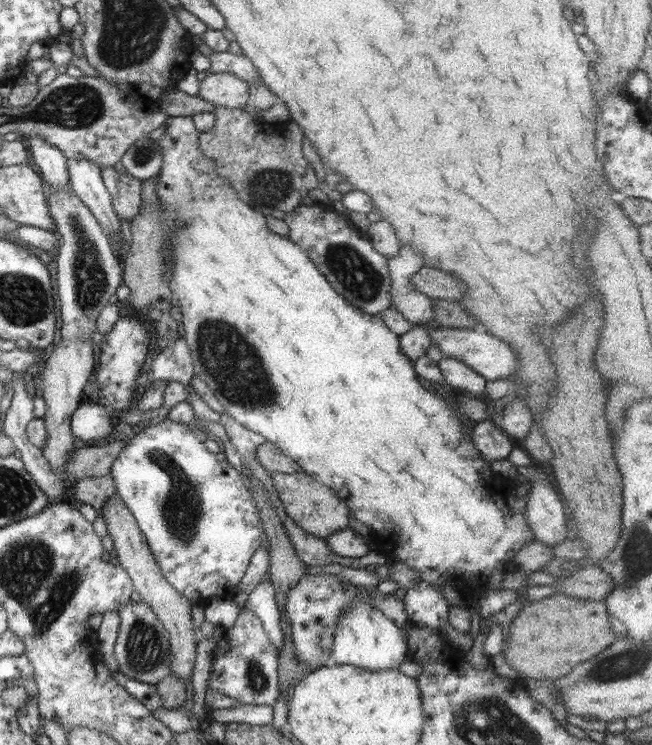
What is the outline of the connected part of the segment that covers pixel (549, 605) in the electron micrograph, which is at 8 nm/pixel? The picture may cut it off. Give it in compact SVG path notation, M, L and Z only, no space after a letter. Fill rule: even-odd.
M558 592L542 600L524 603L509 628L501 651L506 663L518 671L522 680L560 680L618 639L609 625L603 600L580 600Z

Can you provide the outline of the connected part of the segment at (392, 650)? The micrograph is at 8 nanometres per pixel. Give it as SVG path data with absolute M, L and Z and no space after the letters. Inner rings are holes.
M369 594L363 600L351 604L338 619L329 663L346 664L362 668L369 672L383 672L398 669L409 659L409 646L403 637L403 630L389 618L386 618L369 600Z

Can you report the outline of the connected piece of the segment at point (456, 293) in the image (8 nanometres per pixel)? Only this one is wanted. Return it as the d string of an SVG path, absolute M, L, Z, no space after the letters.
M423 267L411 276L411 284L418 292L431 299L458 301L466 290L466 286L452 274L427 267Z

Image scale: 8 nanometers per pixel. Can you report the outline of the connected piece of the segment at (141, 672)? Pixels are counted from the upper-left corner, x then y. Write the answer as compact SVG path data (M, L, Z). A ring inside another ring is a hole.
M129 600L117 610L120 616L120 627L114 645L114 658L118 663L118 671L127 678L155 685L170 675L170 661L172 661L171 642L166 627L160 622L156 613L144 602Z

